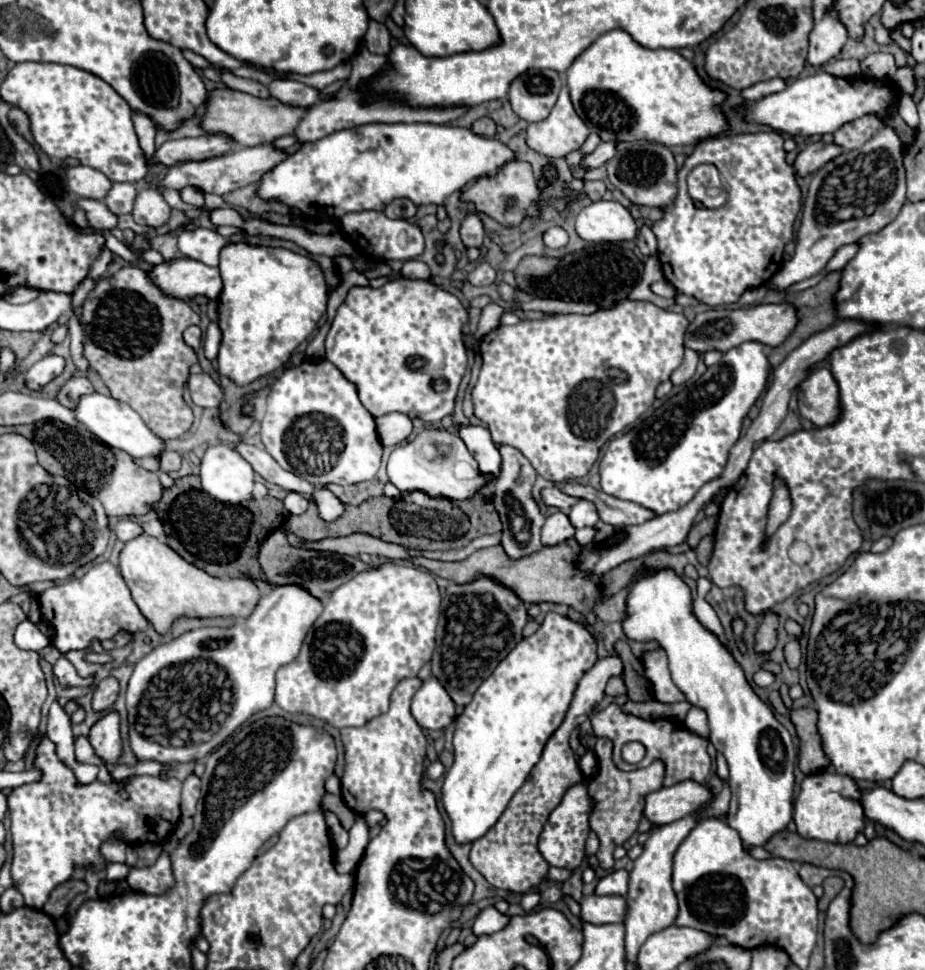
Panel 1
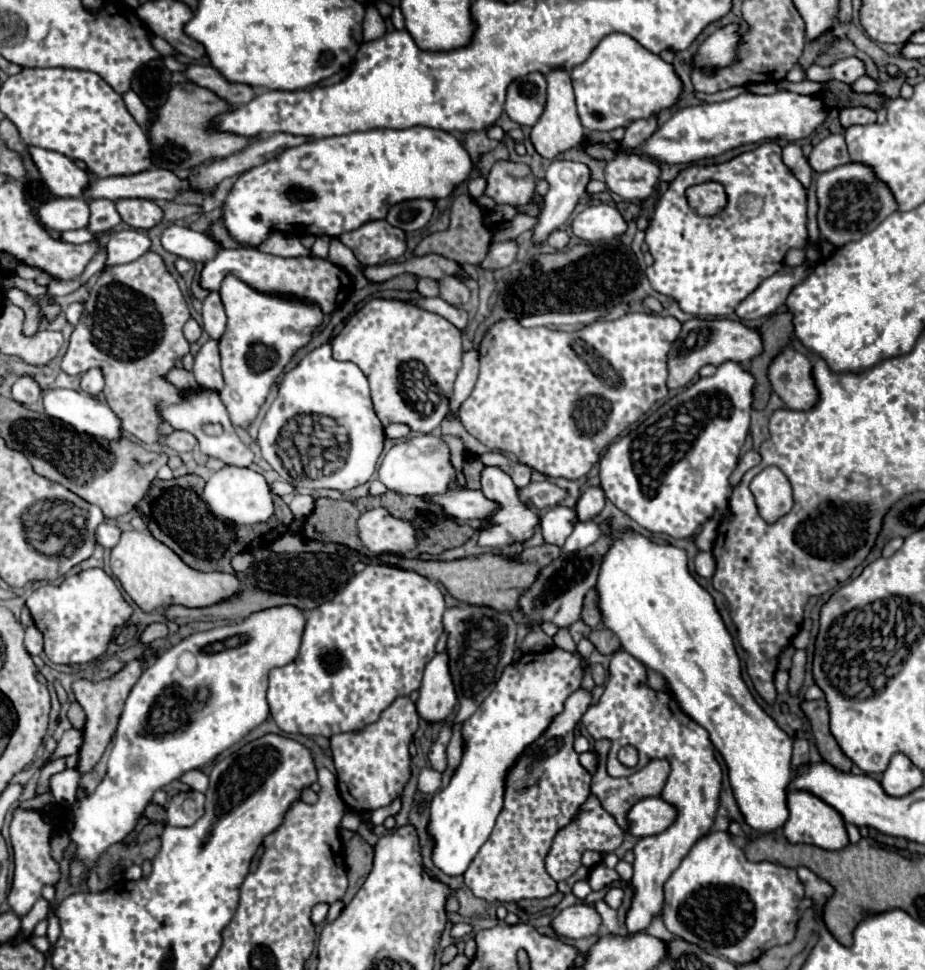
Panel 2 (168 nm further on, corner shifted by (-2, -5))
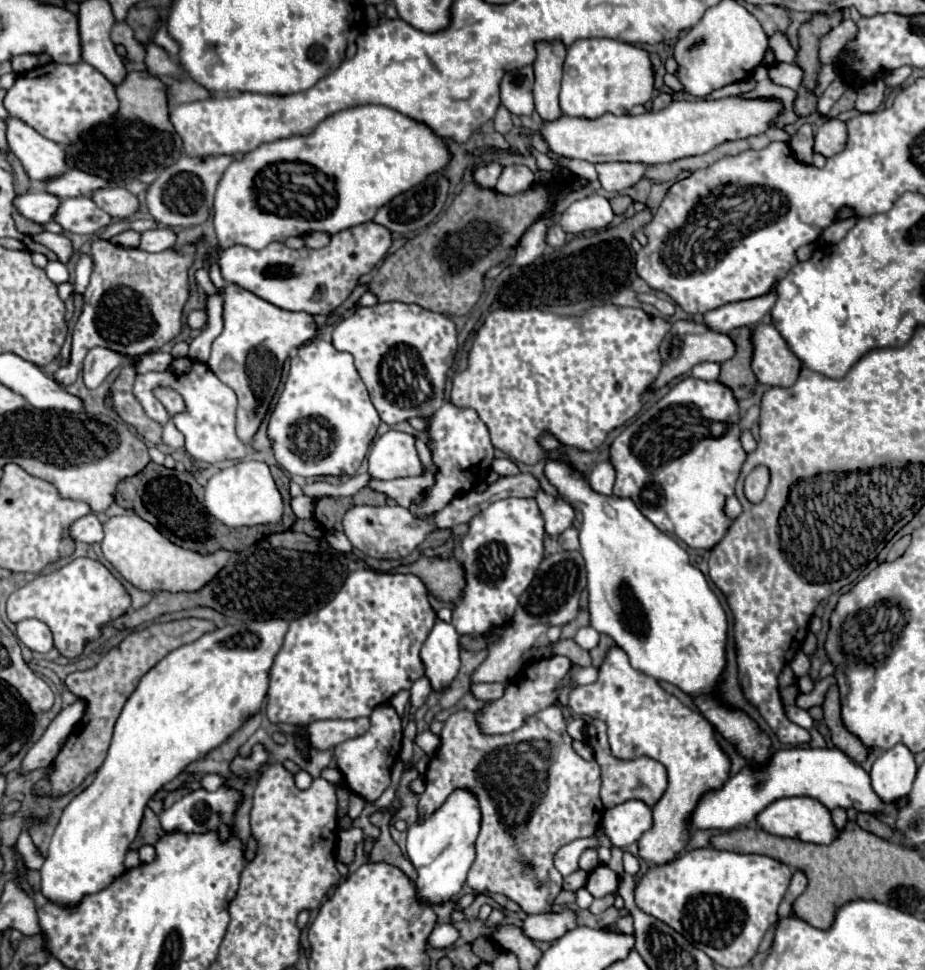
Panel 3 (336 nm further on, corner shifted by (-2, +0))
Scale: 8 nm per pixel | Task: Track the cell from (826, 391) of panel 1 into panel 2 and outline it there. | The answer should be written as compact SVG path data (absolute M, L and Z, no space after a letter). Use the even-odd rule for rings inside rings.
M794 348L782 350L768 368L774 392L790 410L804 412L816 406L818 388L812 376L812 362Z

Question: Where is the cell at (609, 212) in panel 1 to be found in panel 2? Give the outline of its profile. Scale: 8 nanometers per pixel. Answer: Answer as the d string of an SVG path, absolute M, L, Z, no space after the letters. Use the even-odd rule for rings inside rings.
M608 204L588 206L572 222L574 234L588 242L612 240L612 238L624 234L626 228L628 228L628 224L622 218L622 214L614 206L608 206Z

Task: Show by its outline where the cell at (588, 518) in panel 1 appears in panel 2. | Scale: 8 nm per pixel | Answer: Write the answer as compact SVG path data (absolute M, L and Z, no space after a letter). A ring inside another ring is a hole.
M588 488L582 496L580 496L580 500L578 500L578 504L576 504L576 514L578 514L578 520L580 522L590 522L590 520L594 520L600 512L602 512L602 508L604 508L604 492L600 490L600 488Z

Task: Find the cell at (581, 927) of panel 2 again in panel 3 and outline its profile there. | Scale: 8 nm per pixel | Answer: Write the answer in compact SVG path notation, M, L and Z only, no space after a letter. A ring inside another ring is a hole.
M572 911L558 913L542 913L542 915L526 915L520 929L532 941L556 941L576 927L576 919Z

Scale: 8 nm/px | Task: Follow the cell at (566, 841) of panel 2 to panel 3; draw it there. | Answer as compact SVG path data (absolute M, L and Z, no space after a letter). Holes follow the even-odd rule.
M592 837L592 839L578 839L578 841L572 841L570 845L564 845L564 847L556 853L556 857L554 857L556 869L558 869L564 877L570 875L570 873L574 873L574 871L578 869L578 859L580 859L580 855L582 855L586 849L592 849L592 847L596 847L596 845L598 845L596 837Z

